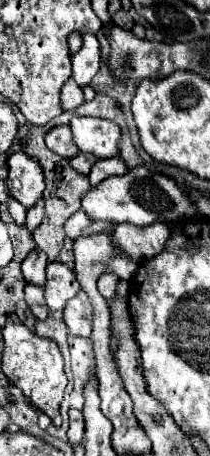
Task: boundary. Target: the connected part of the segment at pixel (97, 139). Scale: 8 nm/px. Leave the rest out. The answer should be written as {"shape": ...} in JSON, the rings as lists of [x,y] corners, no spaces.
{"shape":[[[73,117],[69,127],[81,153],[91,153],[99,159],[117,155],[119,125],[95,117]]]}

